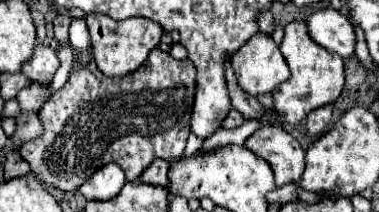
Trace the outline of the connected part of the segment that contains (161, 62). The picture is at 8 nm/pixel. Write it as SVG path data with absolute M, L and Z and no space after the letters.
M153 49L145 61L145 65L141 65L141 69L135 69L133 73L129 73L127 77L105 77L95 61L93 61L93 55L91 55L91 61L85 65L85 67L79 67L75 65L71 69L71 77L69 81L65 83L63 89L59 89L57 93L53 93L53 97L43 105L43 109L39 111L39 121L43 125L43 133L41 137L25 143L21 149L19 149L19 155L29 163L31 171L35 173L35 177L43 183L43 185L49 185L49 187L57 187L61 191L75 191L79 189L97 169L101 169L103 165L107 163L117 163L123 171L125 171L125 177L127 181L137 181L137 177L145 171L145 167L149 167L149 163L153 159L165 159L165 161L173 161L173 159L179 159L183 155L183 149L185 149L185 141L187 141L187 135L191 133L189 129L189 117L191 117L191 109L193 109L193 95L195 95L195 67L193 63L189 63L189 59L183 59L183 61L177 61L173 59L169 53L161 51L161 49Z

